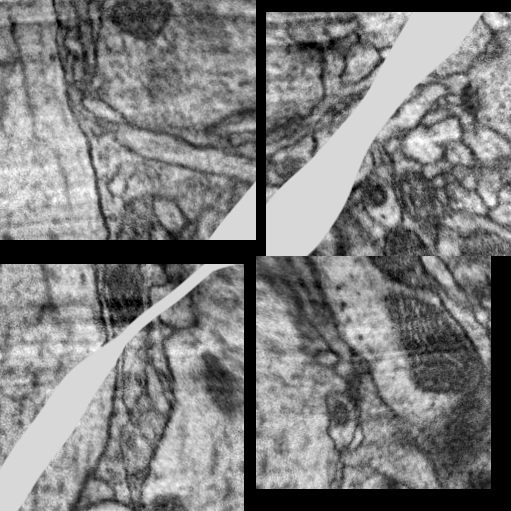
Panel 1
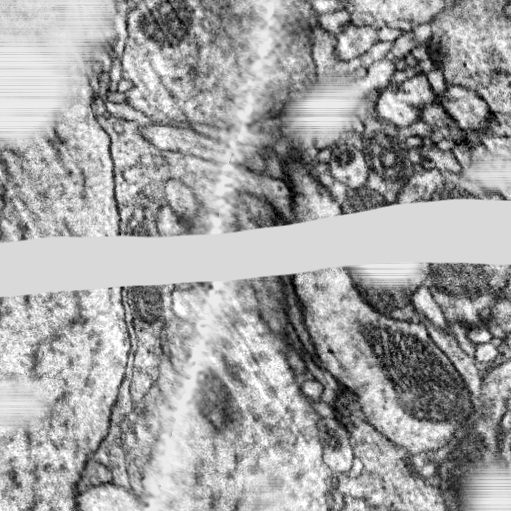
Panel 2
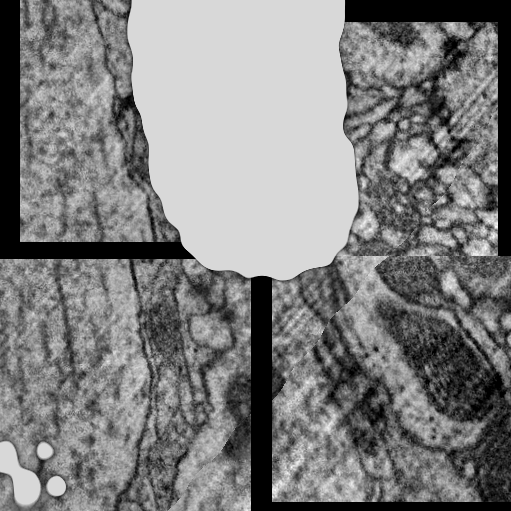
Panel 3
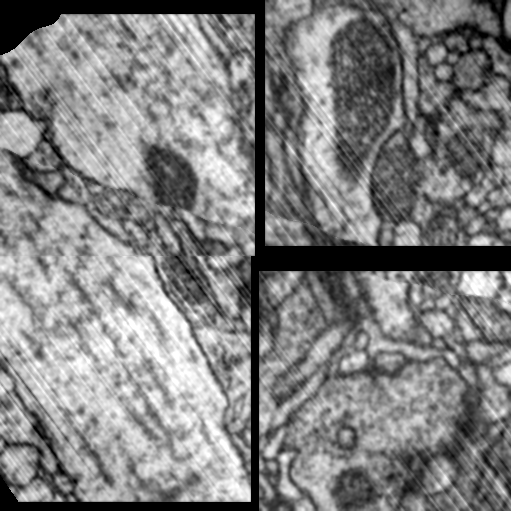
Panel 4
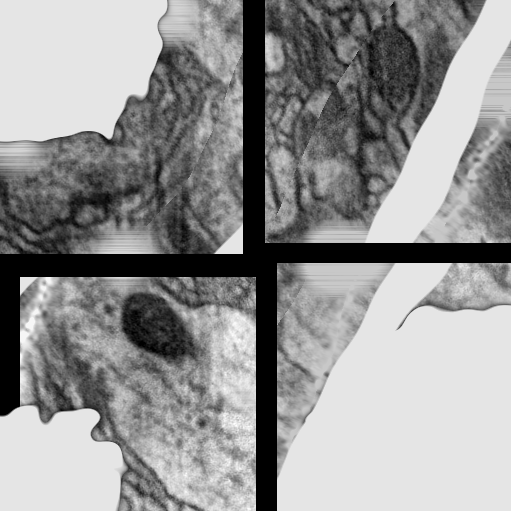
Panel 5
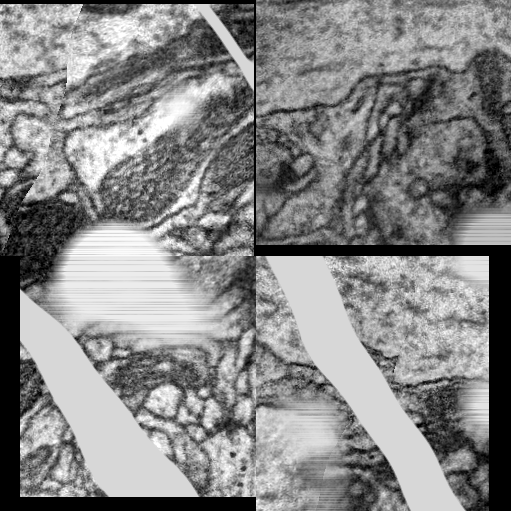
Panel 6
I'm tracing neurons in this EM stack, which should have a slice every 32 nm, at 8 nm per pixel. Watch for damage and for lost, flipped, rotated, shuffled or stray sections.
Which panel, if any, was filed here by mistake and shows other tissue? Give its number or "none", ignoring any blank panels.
none

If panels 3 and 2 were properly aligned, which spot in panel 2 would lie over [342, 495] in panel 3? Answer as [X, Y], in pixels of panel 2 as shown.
[299, 487]

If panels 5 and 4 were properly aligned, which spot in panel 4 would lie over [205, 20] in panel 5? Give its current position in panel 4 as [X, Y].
[218, 493]

